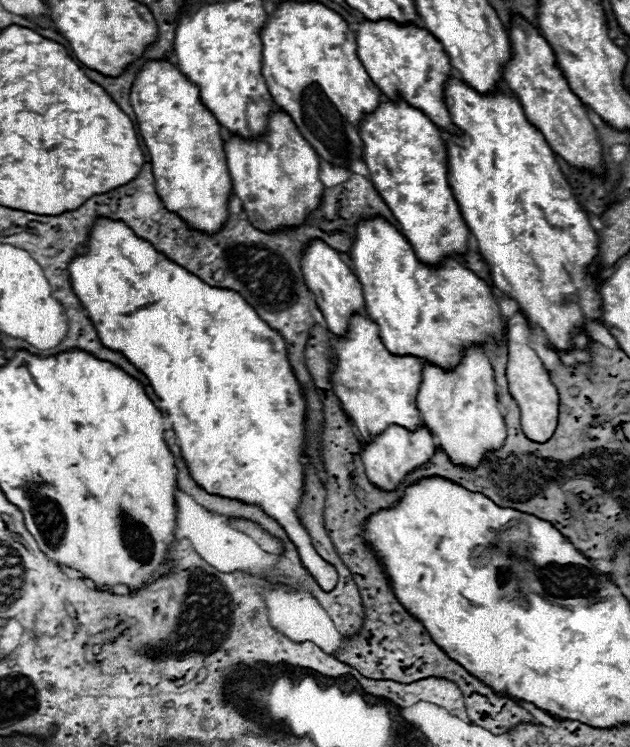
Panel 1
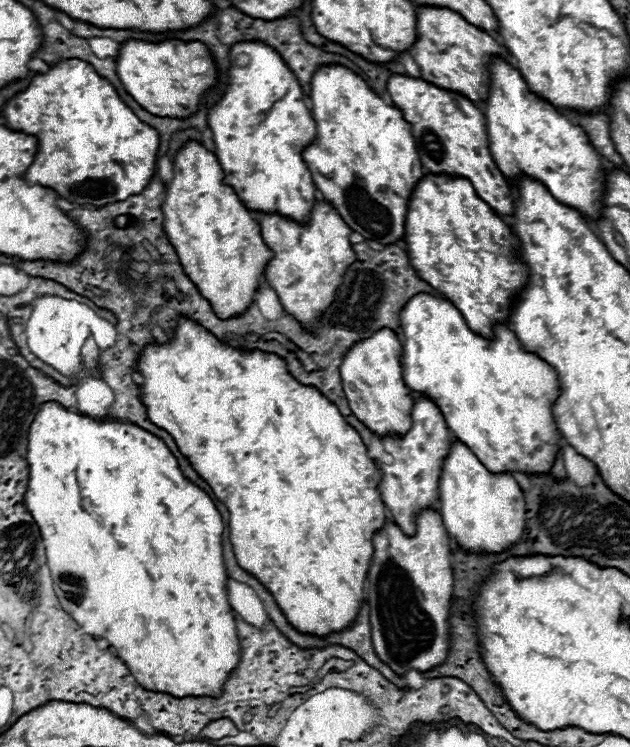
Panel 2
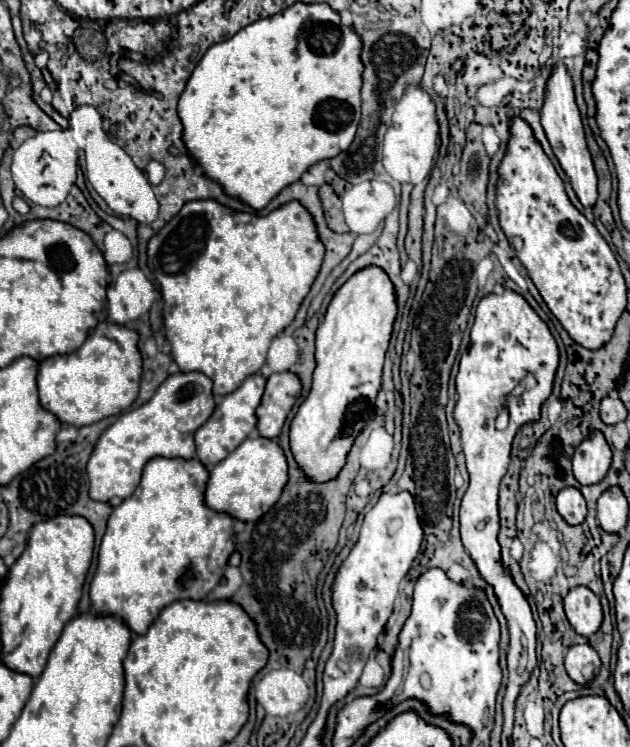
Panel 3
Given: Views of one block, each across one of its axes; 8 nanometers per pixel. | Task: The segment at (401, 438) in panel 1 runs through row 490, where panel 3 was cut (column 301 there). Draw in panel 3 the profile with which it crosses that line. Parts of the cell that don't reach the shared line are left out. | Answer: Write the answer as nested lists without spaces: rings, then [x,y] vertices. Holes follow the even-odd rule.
[[[292,372],[270,374],[266,380],[264,396],[256,408],[256,428],[262,438],[278,438],[286,414],[290,412],[296,396],[300,394],[300,378]]]

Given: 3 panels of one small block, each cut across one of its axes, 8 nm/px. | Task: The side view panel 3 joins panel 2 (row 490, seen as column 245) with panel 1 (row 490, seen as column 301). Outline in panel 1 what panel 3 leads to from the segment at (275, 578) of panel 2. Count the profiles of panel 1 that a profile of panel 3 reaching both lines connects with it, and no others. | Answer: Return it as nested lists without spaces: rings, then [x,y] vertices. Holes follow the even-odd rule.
[[[96,222],[96,230],[92,230],[92,242],[88,242],[88,252],[82,256],[76,256],[70,262],[68,270],[70,270],[74,294],[80,298],[80,304],[86,308],[92,324],[96,326],[96,332],[100,334],[100,342],[104,346],[108,346],[110,350],[124,354],[124,358],[150,380],[156,396],[164,402],[166,412],[172,420],[182,456],[188,462],[188,470],[190,470],[192,478],[196,478],[196,484],[202,490],[206,490],[208,494],[220,494],[222,498],[232,498],[238,502],[248,502],[252,506],[258,506],[266,516],[276,520],[284,528],[284,532],[288,534],[292,544],[296,546],[302,566],[312,574],[312,578],[318,582],[318,586],[322,590],[332,590],[336,586],[338,574],[332,564],[324,562],[316,554],[316,550],[310,542],[310,536],[308,536],[306,528],[300,524],[298,514],[296,514],[296,508],[304,496],[304,464],[300,462],[300,458],[304,456],[304,446],[306,446],[306,396],[304,396],[300,382],[296,380],[296,374],[294,374],[290,362],[288,362],[288,350],[286,350],[286,342],[284,342],[282,334],[272,330],[256,314],[256,310],[252,310],[252,306],[248,306],[248,302],[244,302],[244,298],[240,294],[236,294],[234,290],[216,290],[216,288],[208,286],[206,282],[200,282],[200,278],[196,278],[188,270],[184,270],[182,266],[176,266],[176,262],[168,262],[168,258],[164,258],[164,254],[152,250],[152,246],[148,246],[148,242],[144,242],[142,238],[136,238],[136,234],[132,234],[132,230],[128,230],[128,226],[124,226],[124,222]]]

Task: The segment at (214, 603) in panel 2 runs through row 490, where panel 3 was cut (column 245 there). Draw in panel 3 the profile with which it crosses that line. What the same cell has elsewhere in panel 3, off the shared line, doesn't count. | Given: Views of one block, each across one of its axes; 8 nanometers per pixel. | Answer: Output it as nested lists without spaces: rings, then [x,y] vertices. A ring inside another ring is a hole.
[[[292,4],[284,12],[256,20],[256,22],[244,26],[232,38],[214,44],[212,48],[208,48],[208,52],[202,56],[202,60],[194,68],[194,72],[192,72],[192,76],[190,76],[182,96],[178,100],[178,116],[184,126],[182,140],[188,148],[190,158],[194,158],[204,168],[204,174],[210,180],[222,184],[222,190],[226,192],[226,196],[238,198],[240,202],[244,202],[252,210],[262,210],[274,196],[278,196],[278,192],[282,188],[300,180],[300,176],[312,164],[338,156],[354,140],[354,134],[356,134],[356,128],[360,122],[360,88],[362,88],[360,50],[362,50],[362,40],[358,40],[358,34],[354,32],[354,28],[342,26],[340,16],[328,4]]]

